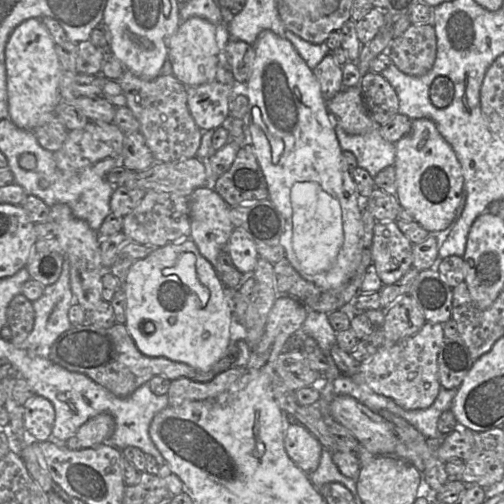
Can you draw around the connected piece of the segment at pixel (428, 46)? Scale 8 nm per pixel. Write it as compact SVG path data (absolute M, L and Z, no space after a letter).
M411 24L389 45L395 66L411 76L429 72L436 60L437 38L434 25Z

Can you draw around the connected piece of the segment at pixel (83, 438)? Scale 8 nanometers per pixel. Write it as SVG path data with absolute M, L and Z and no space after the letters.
M98 414L84 424L64 444L71 450L91 448L109 441L115 429L115 422L111 414Z

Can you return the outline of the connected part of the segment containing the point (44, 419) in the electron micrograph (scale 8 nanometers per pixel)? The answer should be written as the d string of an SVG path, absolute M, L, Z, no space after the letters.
M33 394L23 405L23 423L25 431L36 442L50 439L55 421L52 403L37 394Z

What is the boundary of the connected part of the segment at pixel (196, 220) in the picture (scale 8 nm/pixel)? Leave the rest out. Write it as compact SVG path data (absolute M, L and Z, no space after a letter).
M210 186L196 188L189 196L190 238L214 267L234 230L230 210L231 207Z

